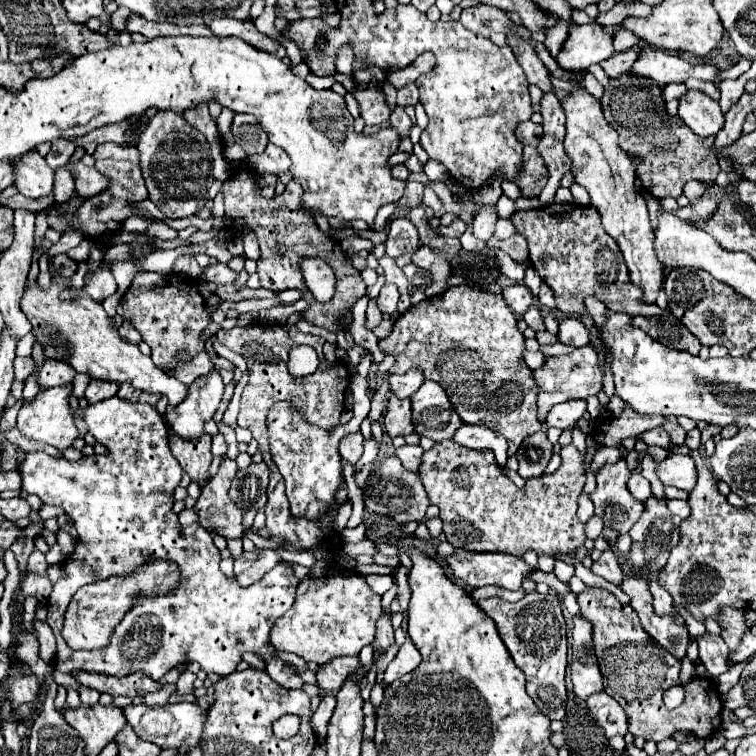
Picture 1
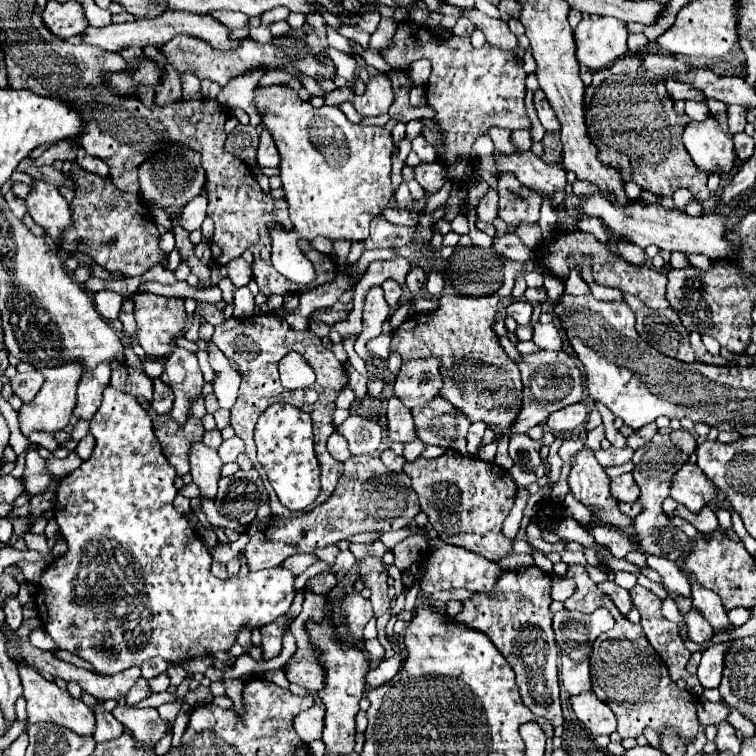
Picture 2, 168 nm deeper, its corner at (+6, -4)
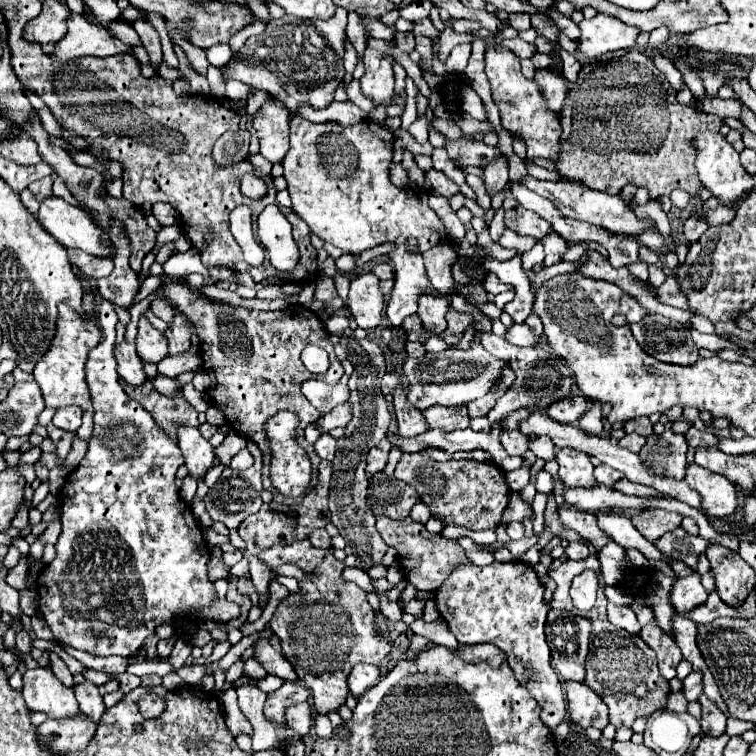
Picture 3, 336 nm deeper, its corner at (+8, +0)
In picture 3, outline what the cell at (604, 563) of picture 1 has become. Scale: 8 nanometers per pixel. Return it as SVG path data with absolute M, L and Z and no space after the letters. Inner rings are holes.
M609 602L609 606L607 606L607 616L609 616L609 620L611 620L617 628L627 630L629 634L639 634L639 630L641 630L639 620L637 620L635 612L633 612L629 606L617 606L617 604Z

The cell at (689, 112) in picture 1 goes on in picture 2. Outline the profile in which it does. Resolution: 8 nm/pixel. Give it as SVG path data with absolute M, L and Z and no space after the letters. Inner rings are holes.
M713 118L705 122L691 122L683 132L683 144L699 170L721 176L733 172L737 158L733 140Z

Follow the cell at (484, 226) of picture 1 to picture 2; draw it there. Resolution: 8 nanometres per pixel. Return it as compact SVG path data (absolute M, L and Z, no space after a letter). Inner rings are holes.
M489 188L487 194L481 198L481 202L477 204L477 222L491 224L497 218L497 200L499 200L497 190Z

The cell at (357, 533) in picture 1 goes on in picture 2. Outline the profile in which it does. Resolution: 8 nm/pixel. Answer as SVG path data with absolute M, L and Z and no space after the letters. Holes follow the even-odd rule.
M348 549L340 551L336 557L335 563L326 572L332 573L338 571L339 569L349 570L352 568L355 562L356 558Z

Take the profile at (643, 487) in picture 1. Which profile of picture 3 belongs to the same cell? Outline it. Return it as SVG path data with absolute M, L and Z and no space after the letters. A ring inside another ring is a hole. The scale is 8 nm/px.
M601 464L601 466L597 466L595 468L595 478L597 478L597 482L599 484L603 484L603 486L607 486L609 490L615 490L615 482L619 482L621 478L623 478L623 474L617 474L611 466L605 466L605 464Z

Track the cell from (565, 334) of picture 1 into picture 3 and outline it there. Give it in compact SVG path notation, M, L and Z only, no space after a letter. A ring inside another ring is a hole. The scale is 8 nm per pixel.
M513 324L507 330L507 342L515 344L515 346L523 346L523 348L531 348L539 344L539 338L535 334L535 330L531 330L527 324Z

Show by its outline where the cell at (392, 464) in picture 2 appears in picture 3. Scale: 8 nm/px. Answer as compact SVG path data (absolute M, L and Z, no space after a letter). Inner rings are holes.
M383 438L377 446L373 446L367 454L367 472L369 474L375 474L375 472L381 472L387 464L387 456L389 456L389 450L391 450L391 442L387 438Z

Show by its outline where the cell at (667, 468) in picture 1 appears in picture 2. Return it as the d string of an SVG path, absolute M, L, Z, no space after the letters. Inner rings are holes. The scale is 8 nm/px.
M687 462L679 468L679 472L675 472L671 498L687 506L691 512L701 512L701 508L715 502L717 496L719 490L713 482L709 482L709 478L699 470L697 464Z

